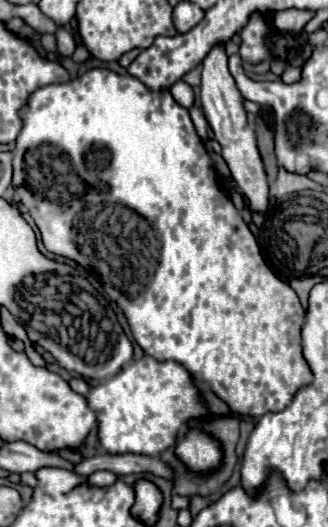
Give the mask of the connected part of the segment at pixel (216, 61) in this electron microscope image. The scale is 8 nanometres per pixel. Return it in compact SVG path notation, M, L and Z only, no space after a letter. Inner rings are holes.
M214 46L212 52L204 60L204 70L202 70L202 110L204 116L214 132L214 140L222 146L222 158L228 164L228 170L238 184L242 196L248 202L250 214L266 214L268 210L268 200L270 200L270 186L266 180L264 164L258 152L256 132L252 130L246 120L246 110L242 106L242 94L236 88L236 82L228 70L228 56L224 54L224 46Z

